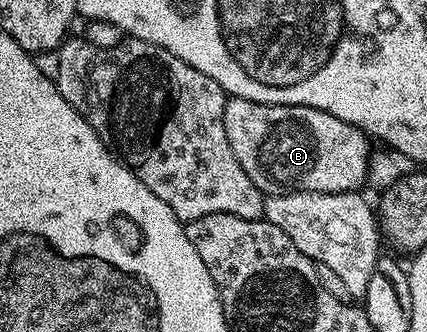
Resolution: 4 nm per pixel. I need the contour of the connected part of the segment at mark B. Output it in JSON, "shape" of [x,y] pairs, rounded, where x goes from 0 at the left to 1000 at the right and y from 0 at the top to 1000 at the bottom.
{"shape":[[[529,295],[522,328],[522,389],[541,437],[541,461],[560,473],[569,521],[597,545],[614,581],[665,581],[672,575],[726,575],[728,581],[829,581],[857,560],[864,533],[869,422],[836,383],[775,352],[756,328],[728,328],[700,316],[651,310],[600,310],[576,298]]]}

